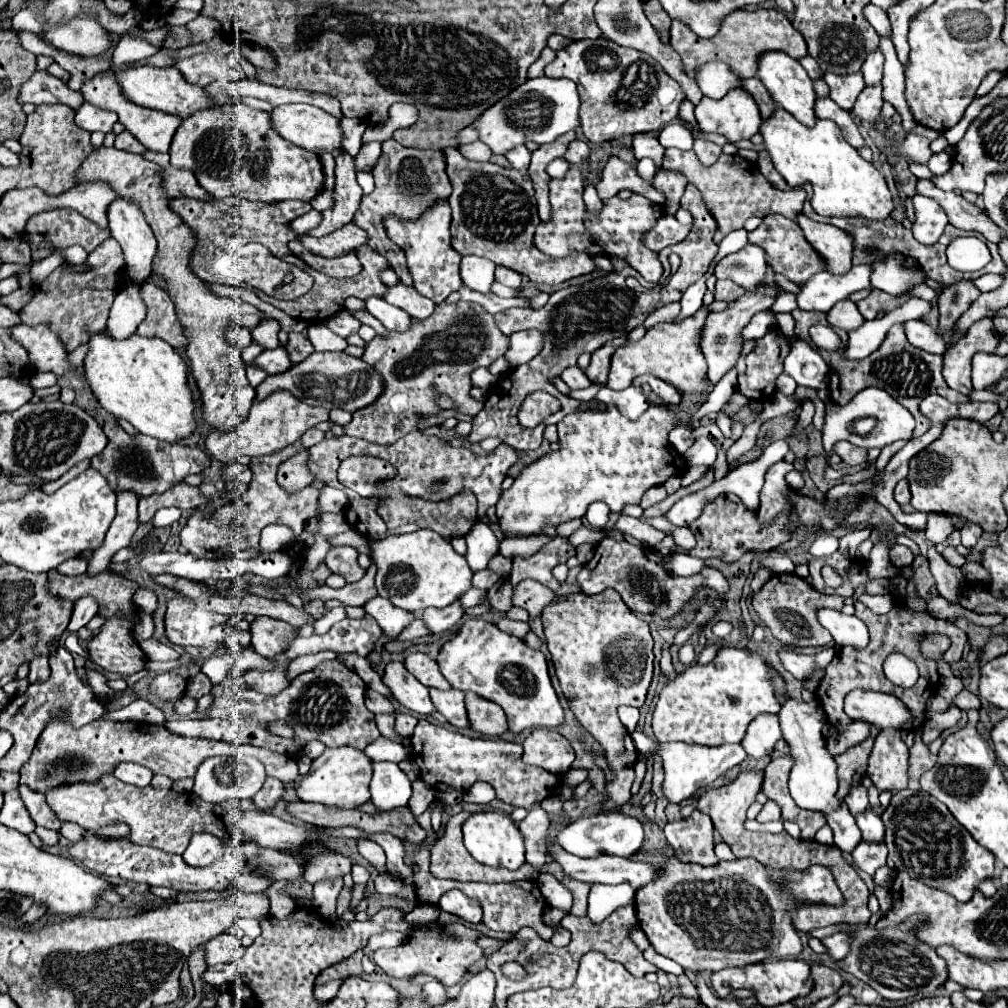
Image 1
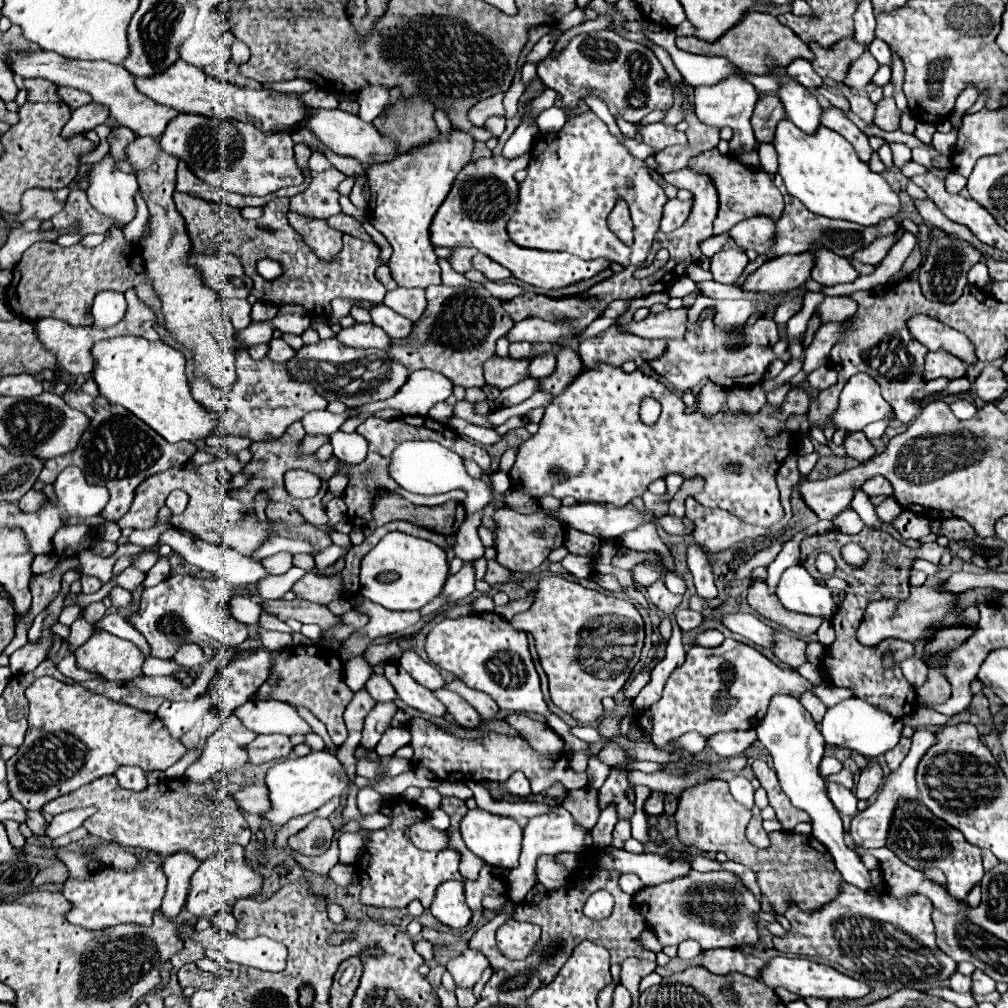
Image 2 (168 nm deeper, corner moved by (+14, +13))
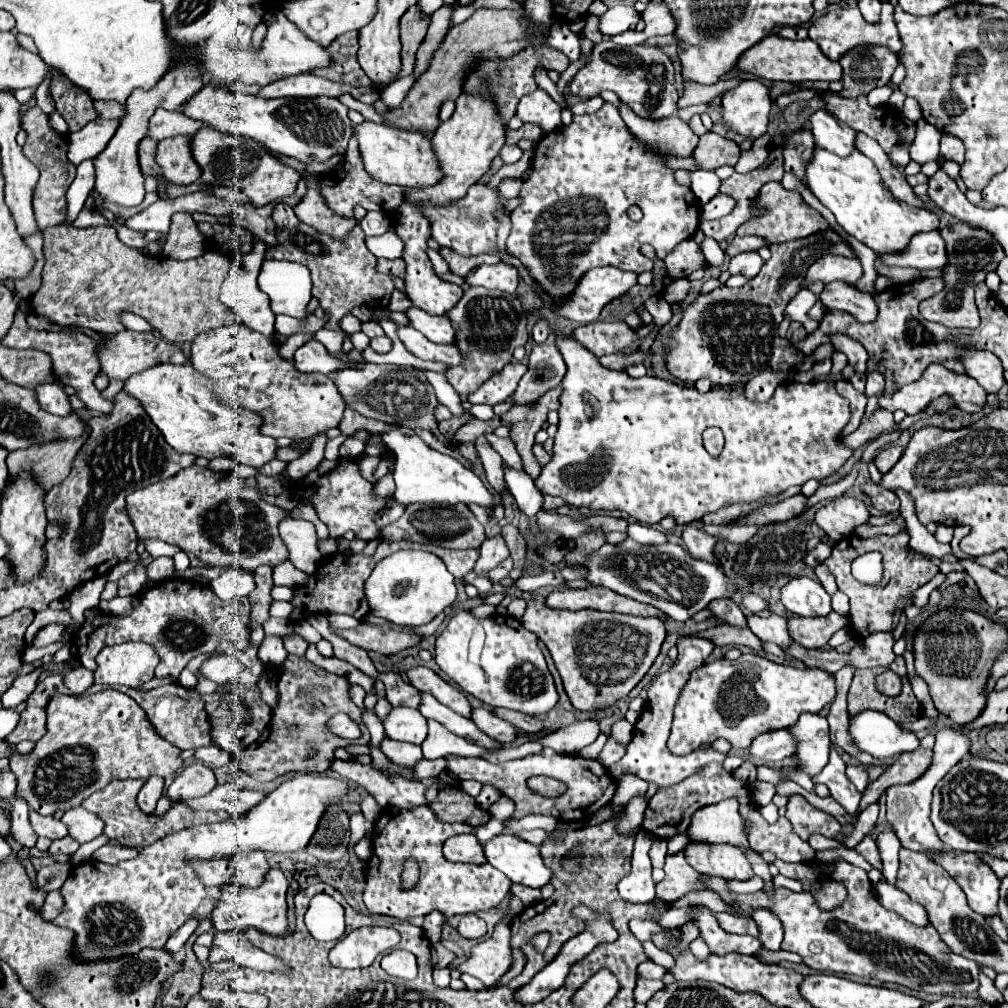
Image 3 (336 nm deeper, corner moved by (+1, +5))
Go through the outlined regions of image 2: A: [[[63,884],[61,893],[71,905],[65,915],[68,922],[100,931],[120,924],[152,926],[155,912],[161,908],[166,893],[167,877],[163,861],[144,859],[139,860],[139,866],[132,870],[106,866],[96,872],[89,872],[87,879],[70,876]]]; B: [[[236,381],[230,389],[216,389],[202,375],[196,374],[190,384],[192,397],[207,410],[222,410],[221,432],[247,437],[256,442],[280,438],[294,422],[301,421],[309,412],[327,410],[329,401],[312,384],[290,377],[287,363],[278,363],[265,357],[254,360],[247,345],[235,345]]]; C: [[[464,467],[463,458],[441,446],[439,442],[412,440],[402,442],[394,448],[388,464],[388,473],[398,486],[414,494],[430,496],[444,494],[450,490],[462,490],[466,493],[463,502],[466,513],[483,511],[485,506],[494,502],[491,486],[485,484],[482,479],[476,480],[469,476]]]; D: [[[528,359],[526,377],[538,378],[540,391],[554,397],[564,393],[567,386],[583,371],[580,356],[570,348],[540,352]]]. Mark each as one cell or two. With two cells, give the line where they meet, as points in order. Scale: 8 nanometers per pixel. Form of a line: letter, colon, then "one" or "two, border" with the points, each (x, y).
A: one
B: one
C: one
D: two, border (556, 352), (555, 365), (551, 373), (539, 379)

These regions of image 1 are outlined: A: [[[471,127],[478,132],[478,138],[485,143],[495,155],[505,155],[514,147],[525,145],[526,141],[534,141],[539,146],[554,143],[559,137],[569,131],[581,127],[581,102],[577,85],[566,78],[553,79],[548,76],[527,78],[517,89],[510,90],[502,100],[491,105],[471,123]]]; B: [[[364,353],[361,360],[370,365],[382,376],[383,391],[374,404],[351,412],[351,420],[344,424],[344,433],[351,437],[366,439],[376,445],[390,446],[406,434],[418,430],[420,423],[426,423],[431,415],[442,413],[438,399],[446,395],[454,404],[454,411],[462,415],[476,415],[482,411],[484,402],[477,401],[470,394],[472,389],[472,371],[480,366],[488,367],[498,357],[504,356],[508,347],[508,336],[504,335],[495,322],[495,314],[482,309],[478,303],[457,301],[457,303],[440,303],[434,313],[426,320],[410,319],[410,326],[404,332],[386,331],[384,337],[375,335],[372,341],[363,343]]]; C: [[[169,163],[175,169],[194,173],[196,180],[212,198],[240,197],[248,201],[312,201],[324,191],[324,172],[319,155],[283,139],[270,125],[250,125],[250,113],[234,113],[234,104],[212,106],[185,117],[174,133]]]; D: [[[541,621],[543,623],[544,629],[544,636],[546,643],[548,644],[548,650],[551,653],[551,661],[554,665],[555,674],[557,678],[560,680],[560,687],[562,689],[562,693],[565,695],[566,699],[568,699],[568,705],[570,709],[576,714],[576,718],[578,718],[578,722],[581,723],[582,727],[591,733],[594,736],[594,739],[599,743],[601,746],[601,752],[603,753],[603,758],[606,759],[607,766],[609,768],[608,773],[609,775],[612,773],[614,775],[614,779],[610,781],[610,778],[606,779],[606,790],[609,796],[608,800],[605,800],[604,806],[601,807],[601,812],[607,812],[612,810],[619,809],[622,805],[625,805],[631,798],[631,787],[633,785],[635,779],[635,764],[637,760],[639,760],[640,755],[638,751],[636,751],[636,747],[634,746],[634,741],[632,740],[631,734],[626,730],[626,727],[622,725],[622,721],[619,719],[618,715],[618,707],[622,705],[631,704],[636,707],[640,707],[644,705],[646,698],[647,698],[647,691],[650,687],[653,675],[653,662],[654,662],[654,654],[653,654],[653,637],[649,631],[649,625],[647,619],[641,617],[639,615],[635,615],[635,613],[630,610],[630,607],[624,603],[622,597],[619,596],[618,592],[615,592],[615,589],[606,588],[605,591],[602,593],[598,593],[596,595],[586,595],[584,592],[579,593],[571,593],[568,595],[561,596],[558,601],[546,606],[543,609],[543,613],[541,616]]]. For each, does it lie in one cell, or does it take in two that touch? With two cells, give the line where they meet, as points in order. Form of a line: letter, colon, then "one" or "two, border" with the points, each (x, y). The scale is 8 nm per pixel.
A: one
B: one
C: one
D: one

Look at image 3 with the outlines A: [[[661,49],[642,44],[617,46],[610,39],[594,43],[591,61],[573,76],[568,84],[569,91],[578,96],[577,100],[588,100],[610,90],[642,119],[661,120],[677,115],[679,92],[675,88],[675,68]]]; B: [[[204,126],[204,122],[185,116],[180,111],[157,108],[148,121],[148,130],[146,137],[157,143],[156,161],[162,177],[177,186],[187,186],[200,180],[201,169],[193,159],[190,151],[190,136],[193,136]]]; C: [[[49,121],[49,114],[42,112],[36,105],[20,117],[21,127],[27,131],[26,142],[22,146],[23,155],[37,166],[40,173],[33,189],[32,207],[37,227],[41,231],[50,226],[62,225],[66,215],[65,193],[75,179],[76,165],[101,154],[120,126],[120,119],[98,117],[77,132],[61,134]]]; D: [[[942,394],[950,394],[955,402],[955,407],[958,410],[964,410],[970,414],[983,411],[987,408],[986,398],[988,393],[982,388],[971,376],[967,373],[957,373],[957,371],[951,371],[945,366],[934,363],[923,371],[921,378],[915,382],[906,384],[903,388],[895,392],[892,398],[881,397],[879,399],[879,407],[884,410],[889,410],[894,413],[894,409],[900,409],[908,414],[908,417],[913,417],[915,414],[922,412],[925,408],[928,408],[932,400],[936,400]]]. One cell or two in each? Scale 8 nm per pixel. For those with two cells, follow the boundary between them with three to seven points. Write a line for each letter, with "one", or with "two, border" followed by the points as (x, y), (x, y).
A: one
B: two, border (189, 137), (187, 135), (176, 135), (161, 139), (157, 143)
C: two, border (68, 134), (66, 157), (75, 165)
D: one

